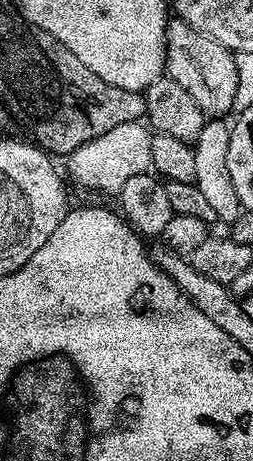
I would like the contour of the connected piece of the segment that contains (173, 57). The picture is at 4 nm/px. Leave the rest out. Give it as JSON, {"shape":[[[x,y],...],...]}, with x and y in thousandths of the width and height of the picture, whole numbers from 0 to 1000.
{"shape":[[[719,48],[664,50],[656,163],[700,178],[700,187],[723,189],[822,254],[893,254],[893,243],[929,232],[937,145],[925,126],[925,113],[874,100],[874,91],[763,65],[763,56]]]}

